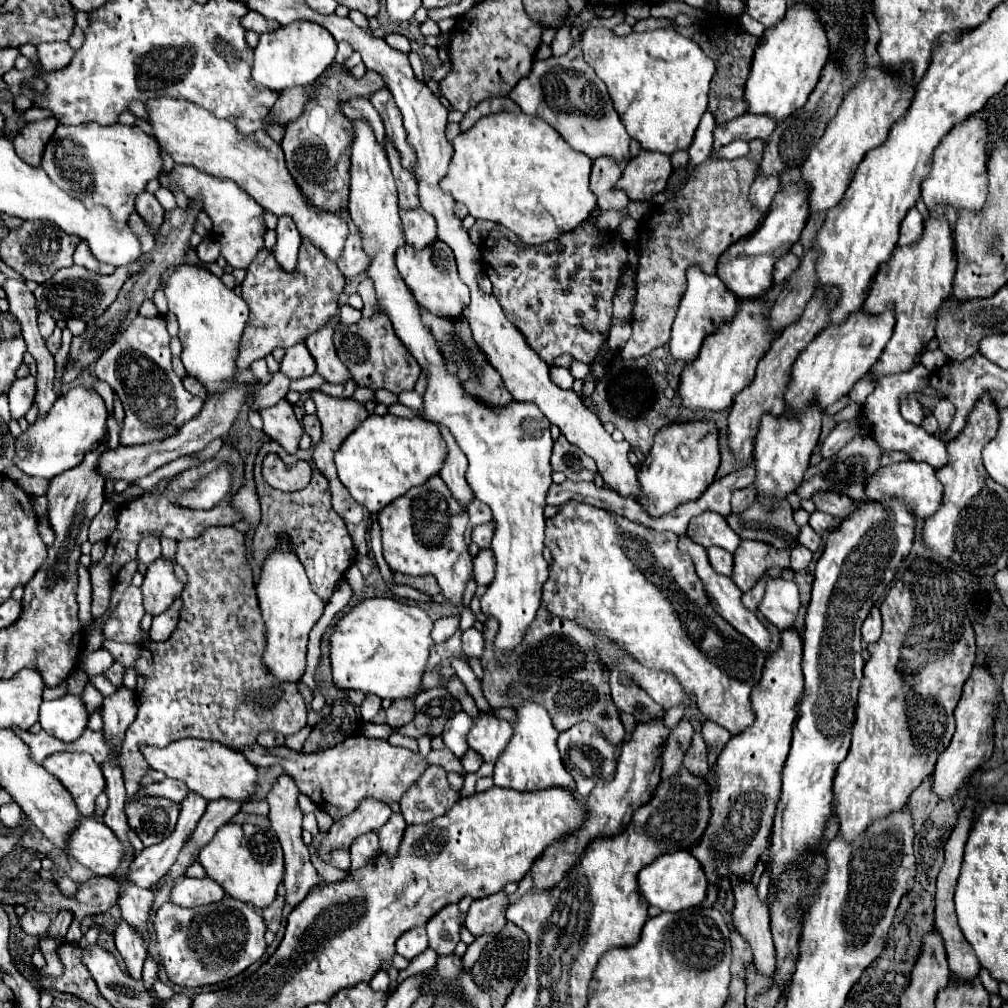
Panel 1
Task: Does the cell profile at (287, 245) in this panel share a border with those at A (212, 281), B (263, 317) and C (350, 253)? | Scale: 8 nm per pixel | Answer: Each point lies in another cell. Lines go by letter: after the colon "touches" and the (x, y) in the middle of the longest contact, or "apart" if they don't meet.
A: apart
B: touches (296, 263)
C: apart

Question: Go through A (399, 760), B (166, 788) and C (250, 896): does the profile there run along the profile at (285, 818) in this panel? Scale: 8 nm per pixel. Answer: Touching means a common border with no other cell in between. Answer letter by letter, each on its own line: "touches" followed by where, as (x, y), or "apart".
A: touches (293, 779)
B: apart
C: touches (281, 849)

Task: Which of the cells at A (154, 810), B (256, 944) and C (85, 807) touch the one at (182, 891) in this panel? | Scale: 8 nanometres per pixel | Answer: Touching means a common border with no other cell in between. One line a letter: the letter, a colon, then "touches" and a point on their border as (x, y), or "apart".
A: apart
B: touches (197, 905)
C: apart

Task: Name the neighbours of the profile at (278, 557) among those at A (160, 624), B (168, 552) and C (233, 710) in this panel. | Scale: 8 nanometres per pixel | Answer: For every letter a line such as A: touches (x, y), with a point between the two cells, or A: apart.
A: apart
B: apart
C: touches (265, 642)

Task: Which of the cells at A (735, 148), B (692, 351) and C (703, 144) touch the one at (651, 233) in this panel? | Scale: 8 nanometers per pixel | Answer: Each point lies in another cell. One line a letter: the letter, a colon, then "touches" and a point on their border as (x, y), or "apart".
A: touches (733, 158)
B: touches (683, 294)
C: touches (698, 163)

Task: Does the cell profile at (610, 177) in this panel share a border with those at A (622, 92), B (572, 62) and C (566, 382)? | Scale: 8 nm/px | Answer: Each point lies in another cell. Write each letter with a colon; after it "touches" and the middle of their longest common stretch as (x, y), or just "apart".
A: apart
B: touches (610, 158)
C: apart

